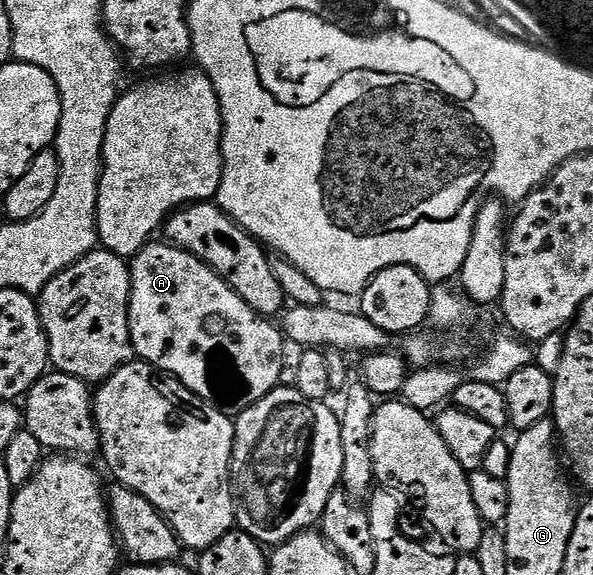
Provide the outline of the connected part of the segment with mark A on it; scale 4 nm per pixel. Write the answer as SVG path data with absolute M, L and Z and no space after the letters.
M150 241L149 245L143 247L131 260L133 287L129 293L129 331L131 332L136 357L142 362L149 362L157 370L175 376L191 392L195 392L203 400L207 400L215 406L222 407L226 414L230 416L242 414L247 408L251 408L259 400L263 400L263 396L267 396L272 390L278 389L281 381L281 369L283 368L285 338L274 323L273 326L269 323L272 321L266 315L255 313L202 258L196 258L190 250L182 250L180 246L174 246L168 241L157 241Z

